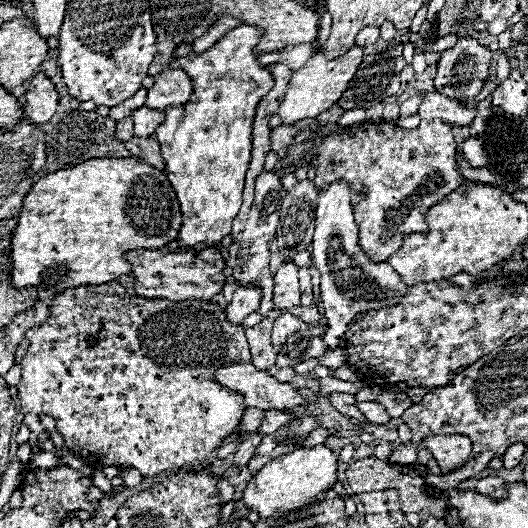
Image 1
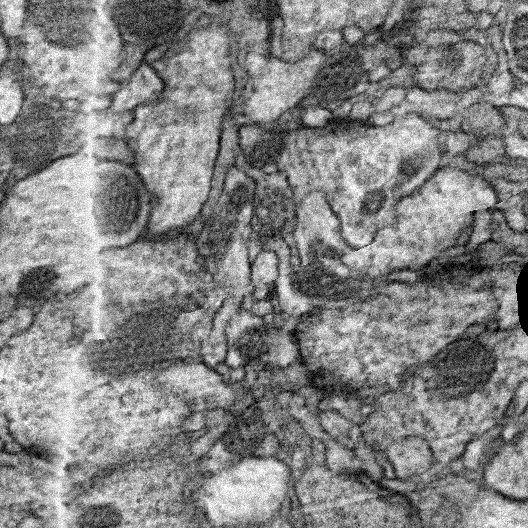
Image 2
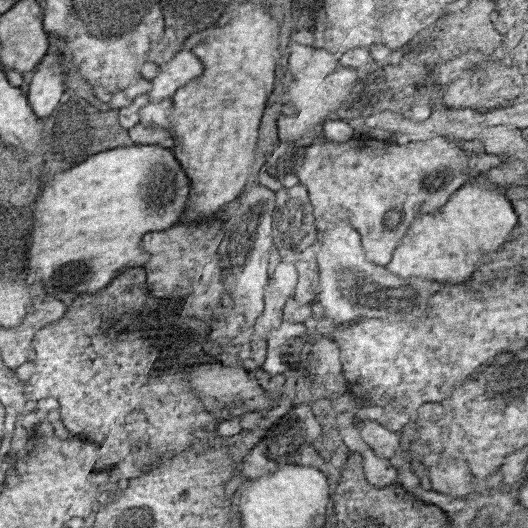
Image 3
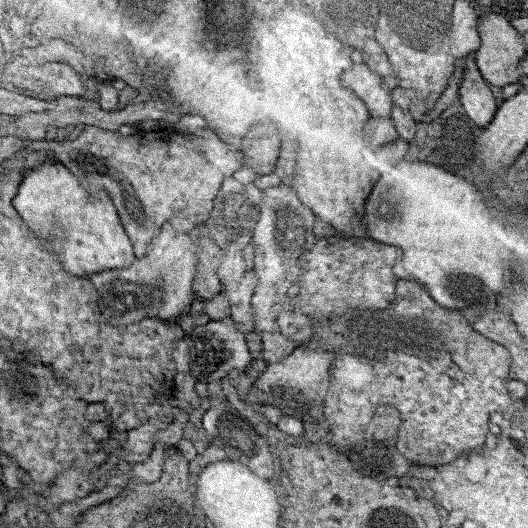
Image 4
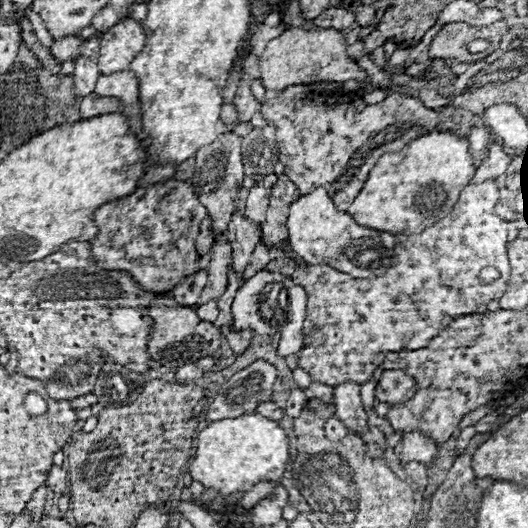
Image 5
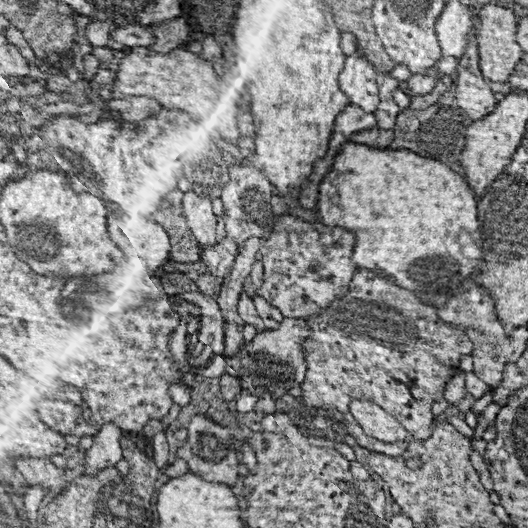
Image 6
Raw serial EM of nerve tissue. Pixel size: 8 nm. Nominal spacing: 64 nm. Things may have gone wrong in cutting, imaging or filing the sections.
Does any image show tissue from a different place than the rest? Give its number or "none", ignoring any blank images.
none

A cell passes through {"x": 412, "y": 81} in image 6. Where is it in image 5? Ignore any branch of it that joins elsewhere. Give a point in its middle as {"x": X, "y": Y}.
{"x": 70, "y": 49}

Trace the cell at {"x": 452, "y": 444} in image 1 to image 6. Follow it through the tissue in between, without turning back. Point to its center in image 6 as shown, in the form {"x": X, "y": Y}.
{"x": 38, "y": 471}

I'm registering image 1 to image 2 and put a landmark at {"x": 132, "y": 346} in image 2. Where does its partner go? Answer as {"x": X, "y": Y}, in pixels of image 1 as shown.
{"x": 180, "y": 338}

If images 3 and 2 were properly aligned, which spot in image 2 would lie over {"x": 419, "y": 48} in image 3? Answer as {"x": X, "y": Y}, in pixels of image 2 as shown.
{"x": 393, "y": 30}

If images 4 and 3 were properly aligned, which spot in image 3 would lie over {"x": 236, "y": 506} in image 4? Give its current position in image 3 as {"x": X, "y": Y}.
{"x": 291, "y": 512}

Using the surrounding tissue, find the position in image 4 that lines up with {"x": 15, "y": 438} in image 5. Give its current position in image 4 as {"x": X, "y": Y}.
{"x": 498, "y": 503}

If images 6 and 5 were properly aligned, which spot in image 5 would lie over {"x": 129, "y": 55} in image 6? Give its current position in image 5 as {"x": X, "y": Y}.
{"x": 340, "y": 40}

